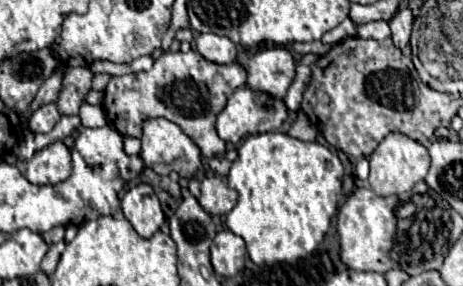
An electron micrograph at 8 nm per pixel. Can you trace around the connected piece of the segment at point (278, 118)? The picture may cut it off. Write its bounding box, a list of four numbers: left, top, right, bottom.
[216,85,288,143]

